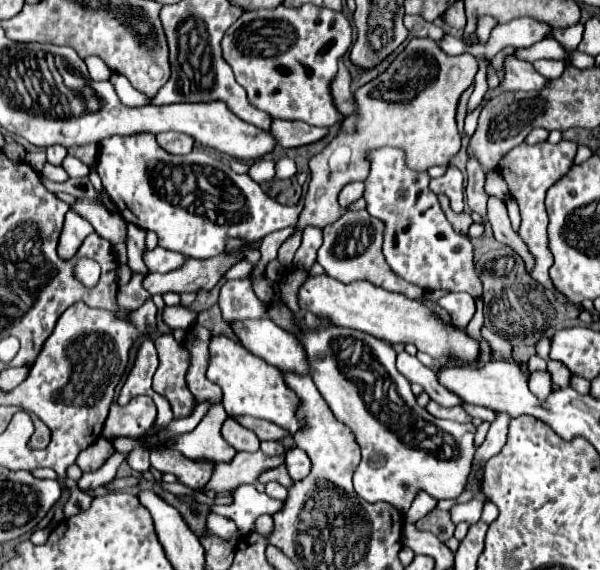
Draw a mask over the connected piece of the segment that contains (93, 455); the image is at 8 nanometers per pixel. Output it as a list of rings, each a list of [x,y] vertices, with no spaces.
[[[100,436],[96,442],[92,442],[88,448],[84,448],[84,450],[78,454],[76,464],[80,466],[82,472],[94,472],[94,470],[98,470],[98,468],[106,462],[106,458],[108,458],[112,452],[114,452],[114,446],[112,446],[112,450],[110,450],[110,442]]]

